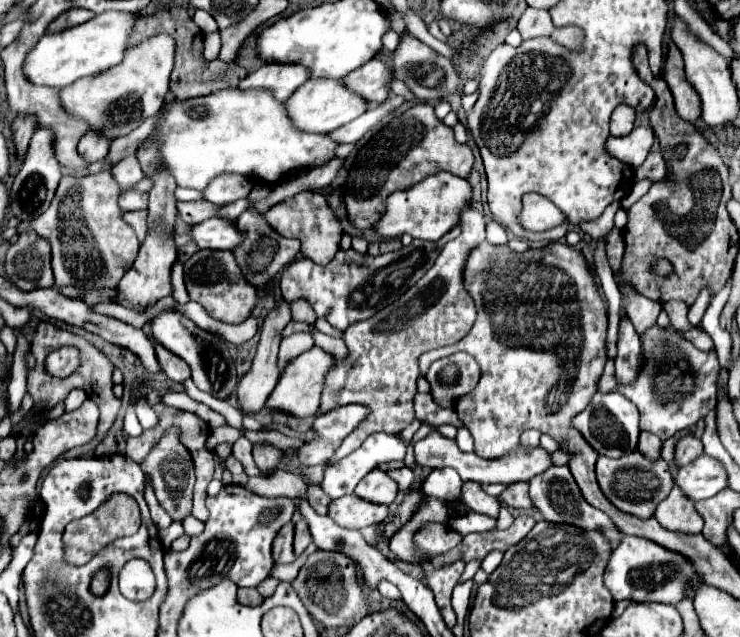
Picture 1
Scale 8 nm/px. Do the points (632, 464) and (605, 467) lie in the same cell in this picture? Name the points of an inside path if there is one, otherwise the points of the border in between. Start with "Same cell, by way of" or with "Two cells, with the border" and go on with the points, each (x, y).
Same cell, by way of (617, 465)

